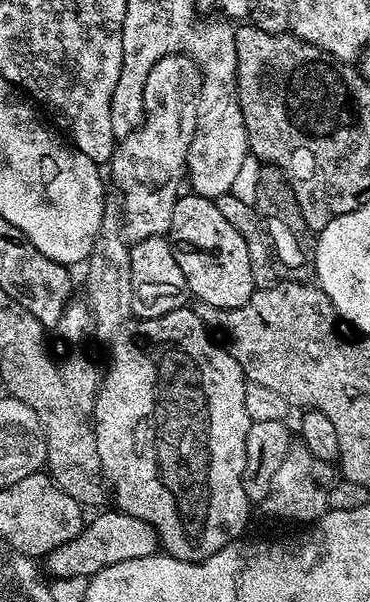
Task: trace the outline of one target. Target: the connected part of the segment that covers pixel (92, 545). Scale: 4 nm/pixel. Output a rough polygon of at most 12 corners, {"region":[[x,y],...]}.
{"region":[[101,510],[46,557],[49,576],[91,579],[157,554],[156,530]]}

